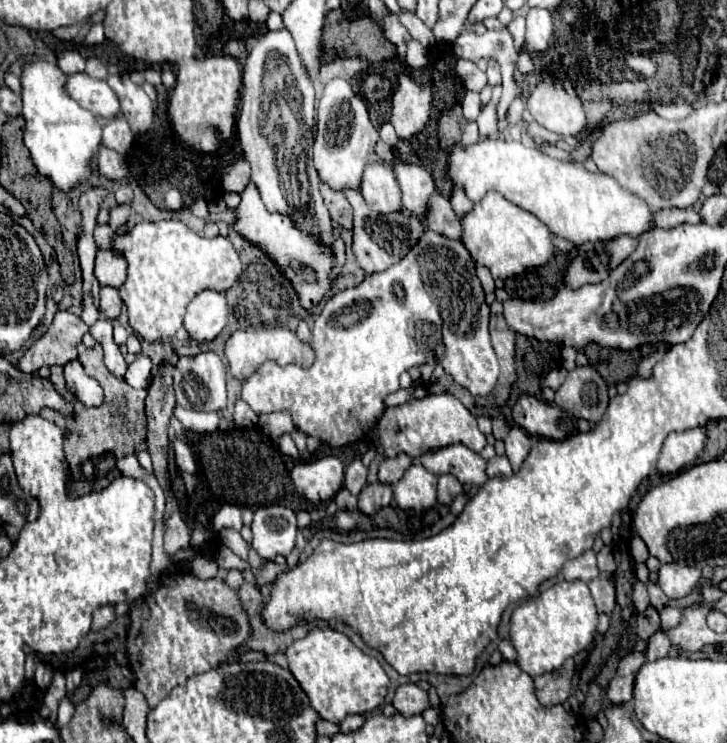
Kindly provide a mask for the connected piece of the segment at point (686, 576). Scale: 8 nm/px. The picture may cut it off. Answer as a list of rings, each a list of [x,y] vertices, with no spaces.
[[[662,565],[658,571],[658,585],[668,597],[684,597],[690,589],[698,587],[700,575],[700,569],[686,565]]]

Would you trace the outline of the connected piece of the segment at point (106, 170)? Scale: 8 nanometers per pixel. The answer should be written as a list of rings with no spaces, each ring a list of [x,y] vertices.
[[[104,145],[98,151],[98,171],[112,181],[124,181],[128,177],[126,159],[118,151]]]

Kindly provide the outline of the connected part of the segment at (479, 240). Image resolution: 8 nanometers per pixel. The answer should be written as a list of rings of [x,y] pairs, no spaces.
[[[490,191],[480,203],[474,205],[472,213],[462,217],[462,229],[462,243],[470,251],[472,259],[488,267],[494,279],[520,275],[530,267],[544,267],[556,253],[554,233],[550,233],[550,229],[536,215],[520,209],[496,191]]]

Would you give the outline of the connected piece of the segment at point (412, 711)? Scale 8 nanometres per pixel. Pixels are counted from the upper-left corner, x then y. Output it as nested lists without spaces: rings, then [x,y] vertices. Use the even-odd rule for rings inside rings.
[[[414,683],[400,685],[400,687],[396,689],[396,695],[394,695],[392,705],[394,705],[404,717],[418,715],[418,713],[422,713],[424,709],[430,707],[428,691],[420,689],[420,687],[414,685]]]

